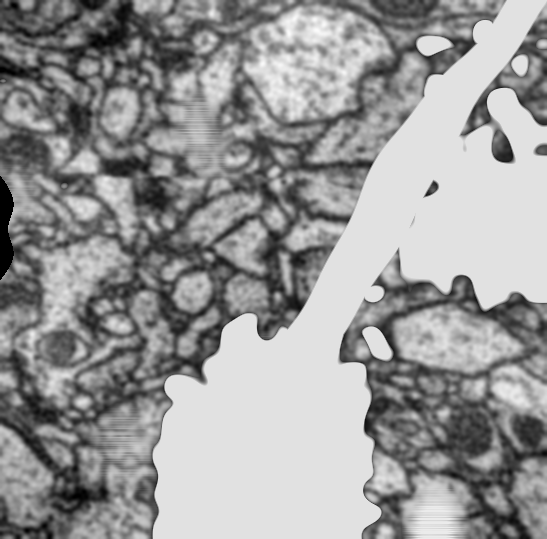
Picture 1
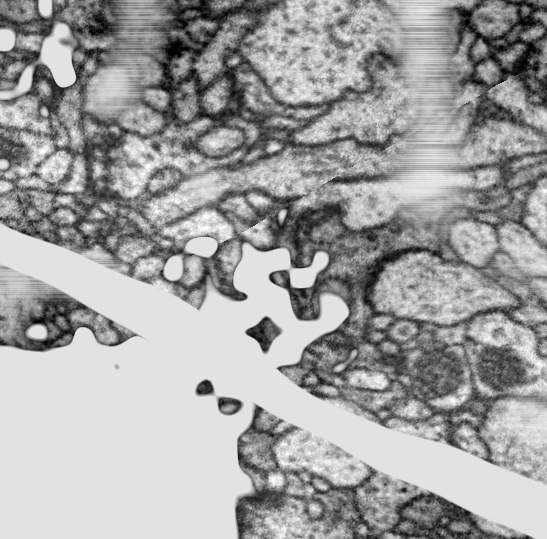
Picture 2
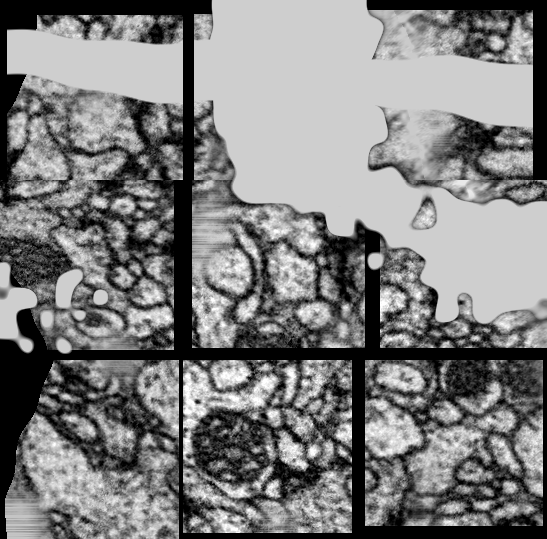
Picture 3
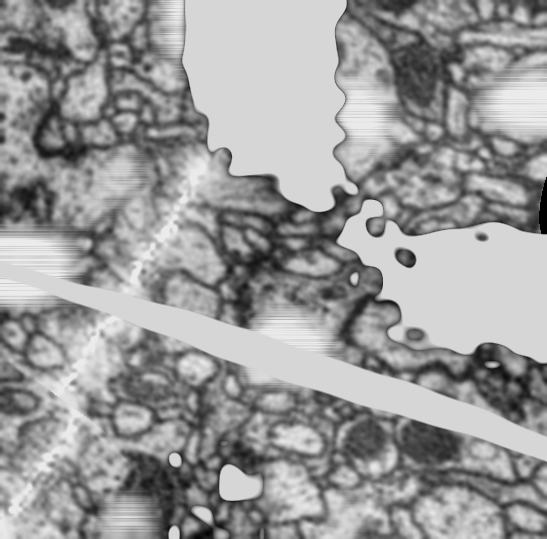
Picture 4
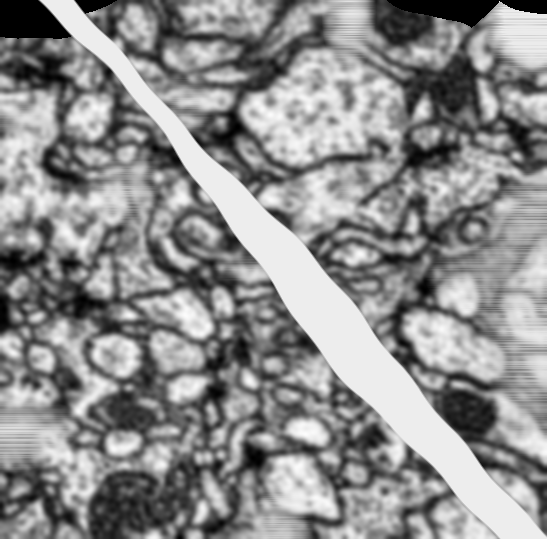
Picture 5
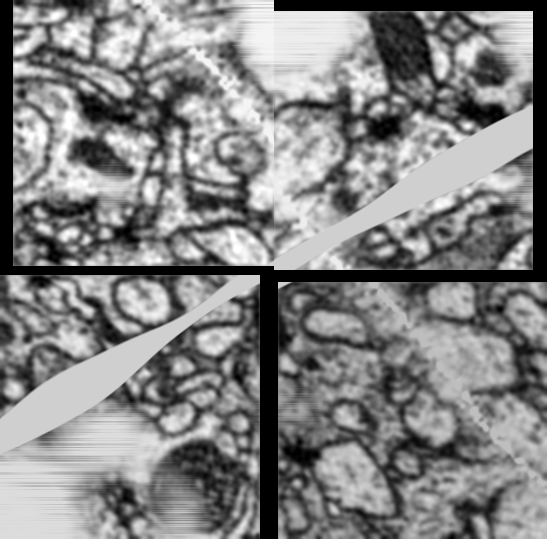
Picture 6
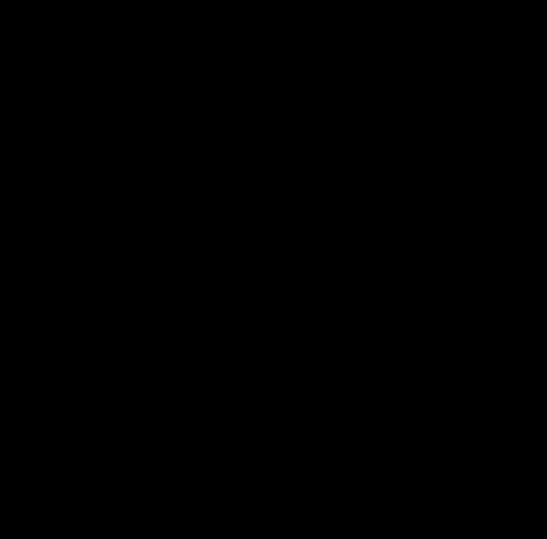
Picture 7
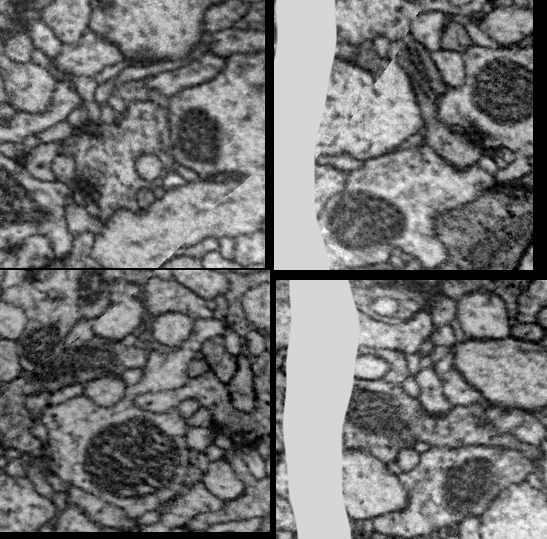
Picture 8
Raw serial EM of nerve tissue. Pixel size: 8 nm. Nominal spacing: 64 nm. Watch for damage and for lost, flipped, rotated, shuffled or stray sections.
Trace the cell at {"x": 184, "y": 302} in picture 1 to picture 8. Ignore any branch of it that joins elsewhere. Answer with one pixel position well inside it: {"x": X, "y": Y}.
{"x": 120, "y": 314}

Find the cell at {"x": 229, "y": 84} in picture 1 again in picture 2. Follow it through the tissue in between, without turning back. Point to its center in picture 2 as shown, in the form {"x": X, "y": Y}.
{"x": 209, "y": 64}

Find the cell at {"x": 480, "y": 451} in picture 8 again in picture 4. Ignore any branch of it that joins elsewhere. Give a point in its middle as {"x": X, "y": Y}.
{"x": 366, "y": 507}

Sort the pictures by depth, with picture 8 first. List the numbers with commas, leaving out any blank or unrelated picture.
8, 6, 5, 4, 3, 2, 1

